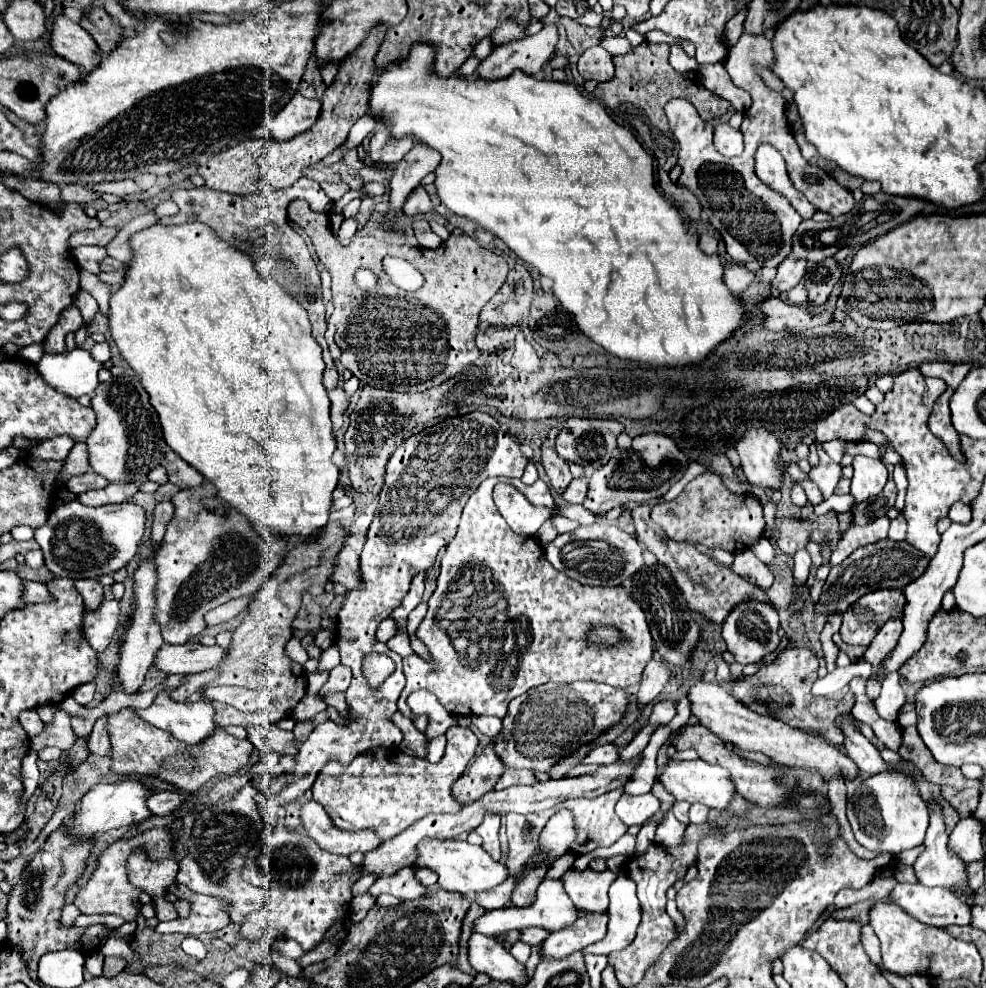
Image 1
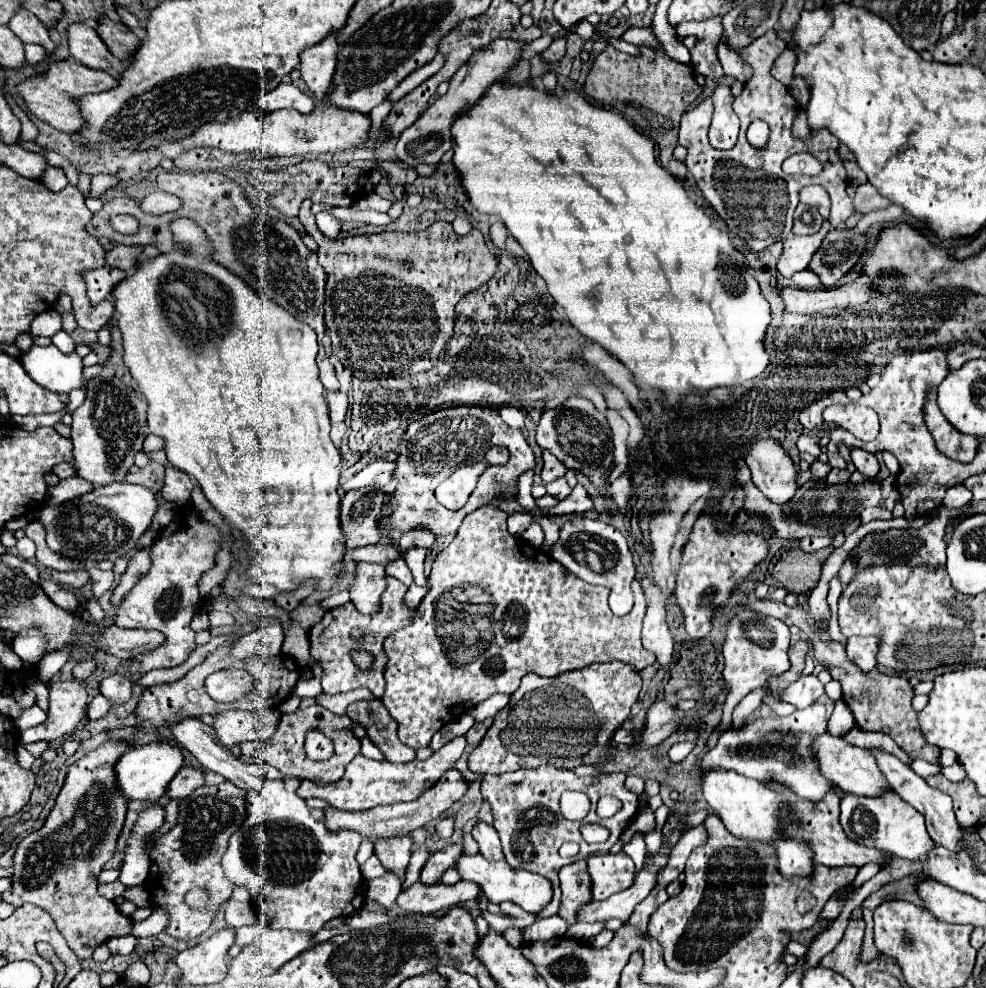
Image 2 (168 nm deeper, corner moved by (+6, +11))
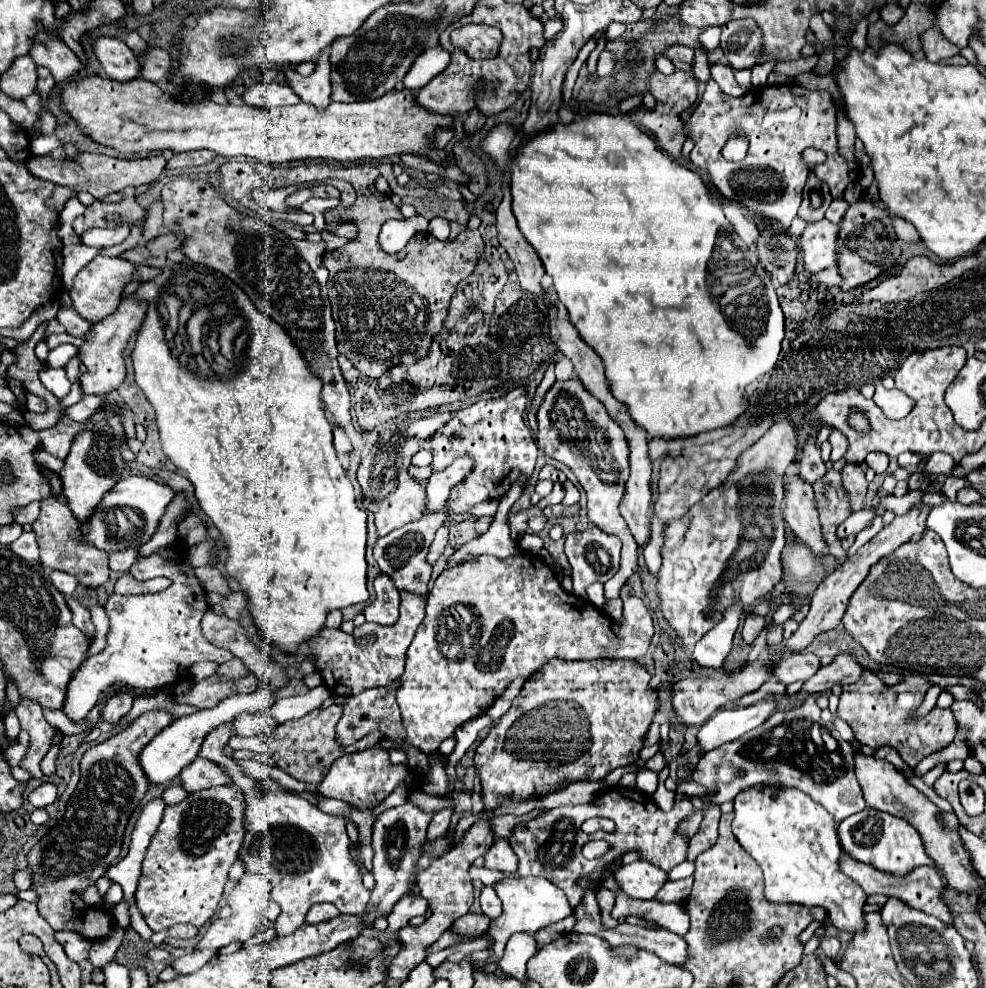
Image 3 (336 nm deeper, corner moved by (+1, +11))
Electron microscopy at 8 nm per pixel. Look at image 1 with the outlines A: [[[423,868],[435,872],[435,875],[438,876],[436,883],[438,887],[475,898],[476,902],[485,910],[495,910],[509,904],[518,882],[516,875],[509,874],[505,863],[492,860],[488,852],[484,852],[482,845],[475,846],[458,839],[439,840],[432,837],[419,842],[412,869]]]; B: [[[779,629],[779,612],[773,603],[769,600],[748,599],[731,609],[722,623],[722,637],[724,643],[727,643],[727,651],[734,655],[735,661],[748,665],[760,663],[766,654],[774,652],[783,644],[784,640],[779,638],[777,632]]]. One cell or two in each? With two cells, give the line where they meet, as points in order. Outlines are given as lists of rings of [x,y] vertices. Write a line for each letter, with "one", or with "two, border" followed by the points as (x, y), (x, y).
A: two, border (509, 874), (500, 883), (480, 891), (475, 897)
B: one

